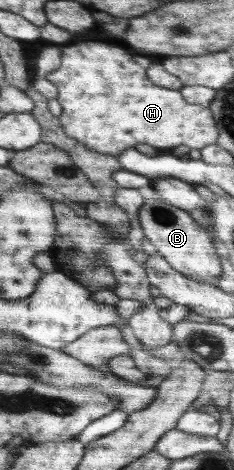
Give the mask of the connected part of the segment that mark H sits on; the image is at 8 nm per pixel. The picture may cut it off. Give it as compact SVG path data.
M80 42L74 46L66 46L62 48L60 68L48 74L46 80L57 86L58 94L55 99L62 107L59 119L64 133L90 150L117 157L125 150L134 148L136 144L150 144L163 152L182 144L200 150L217 141L216 121L207 105L190 104L182 98L179 90L174 92L152 84L146 78L144 68L134 64L132 54L120 46L112 46L106 42Z

